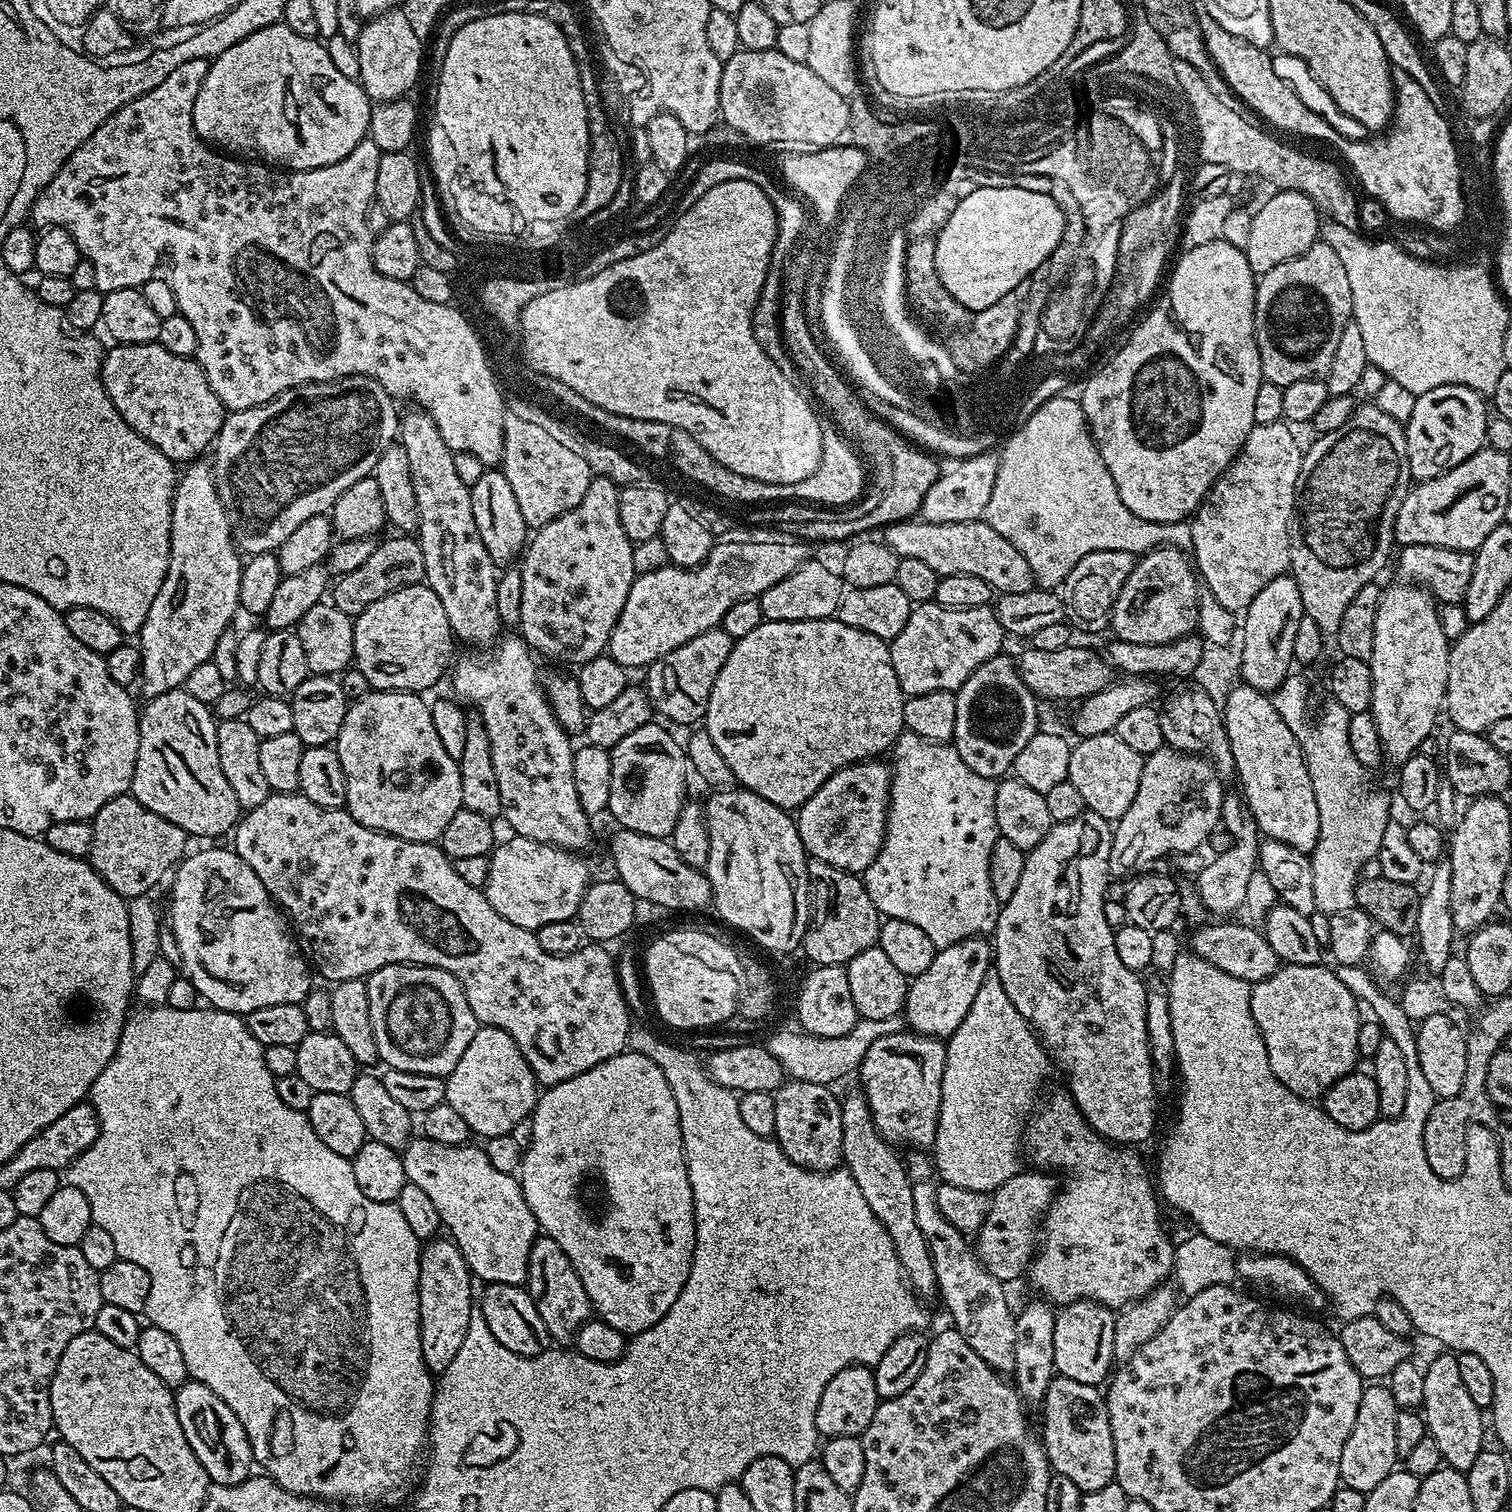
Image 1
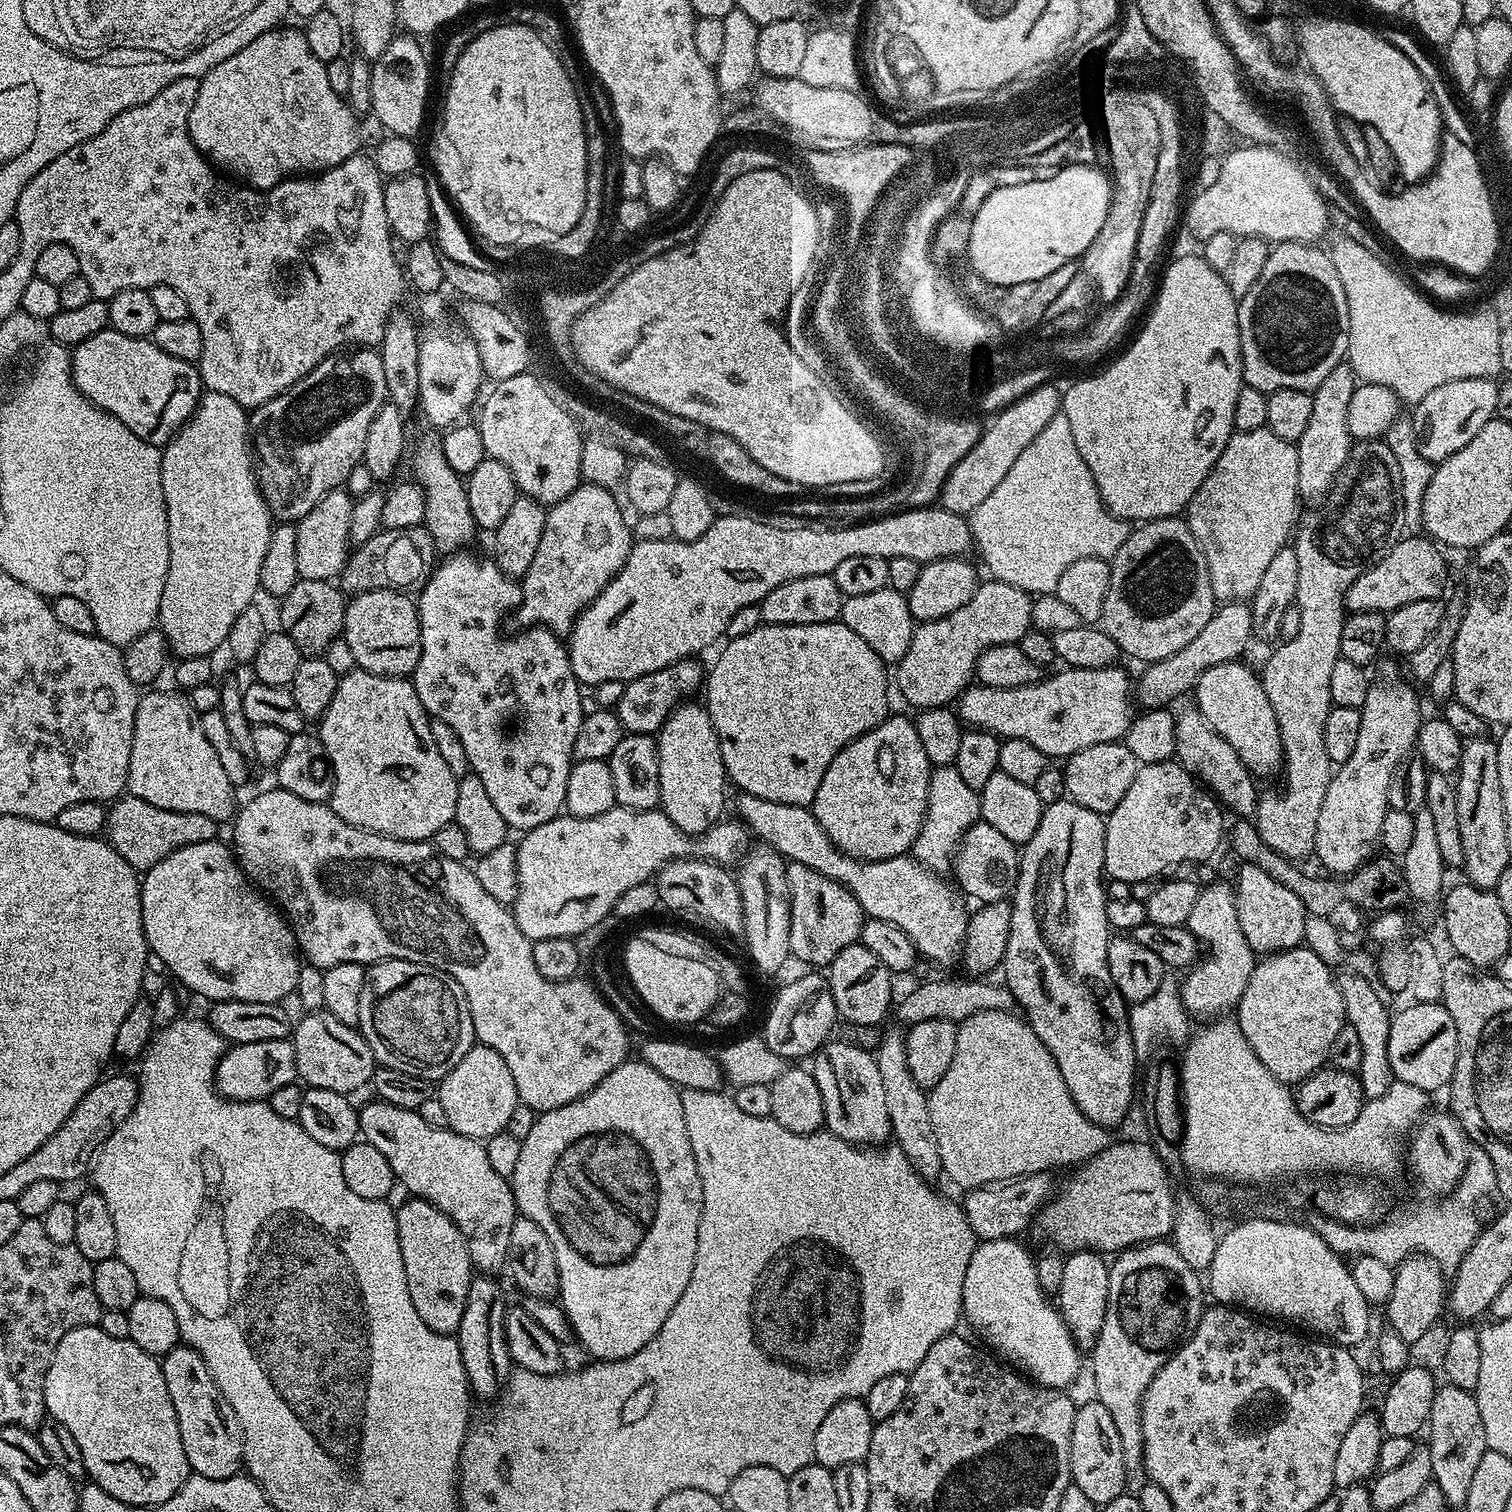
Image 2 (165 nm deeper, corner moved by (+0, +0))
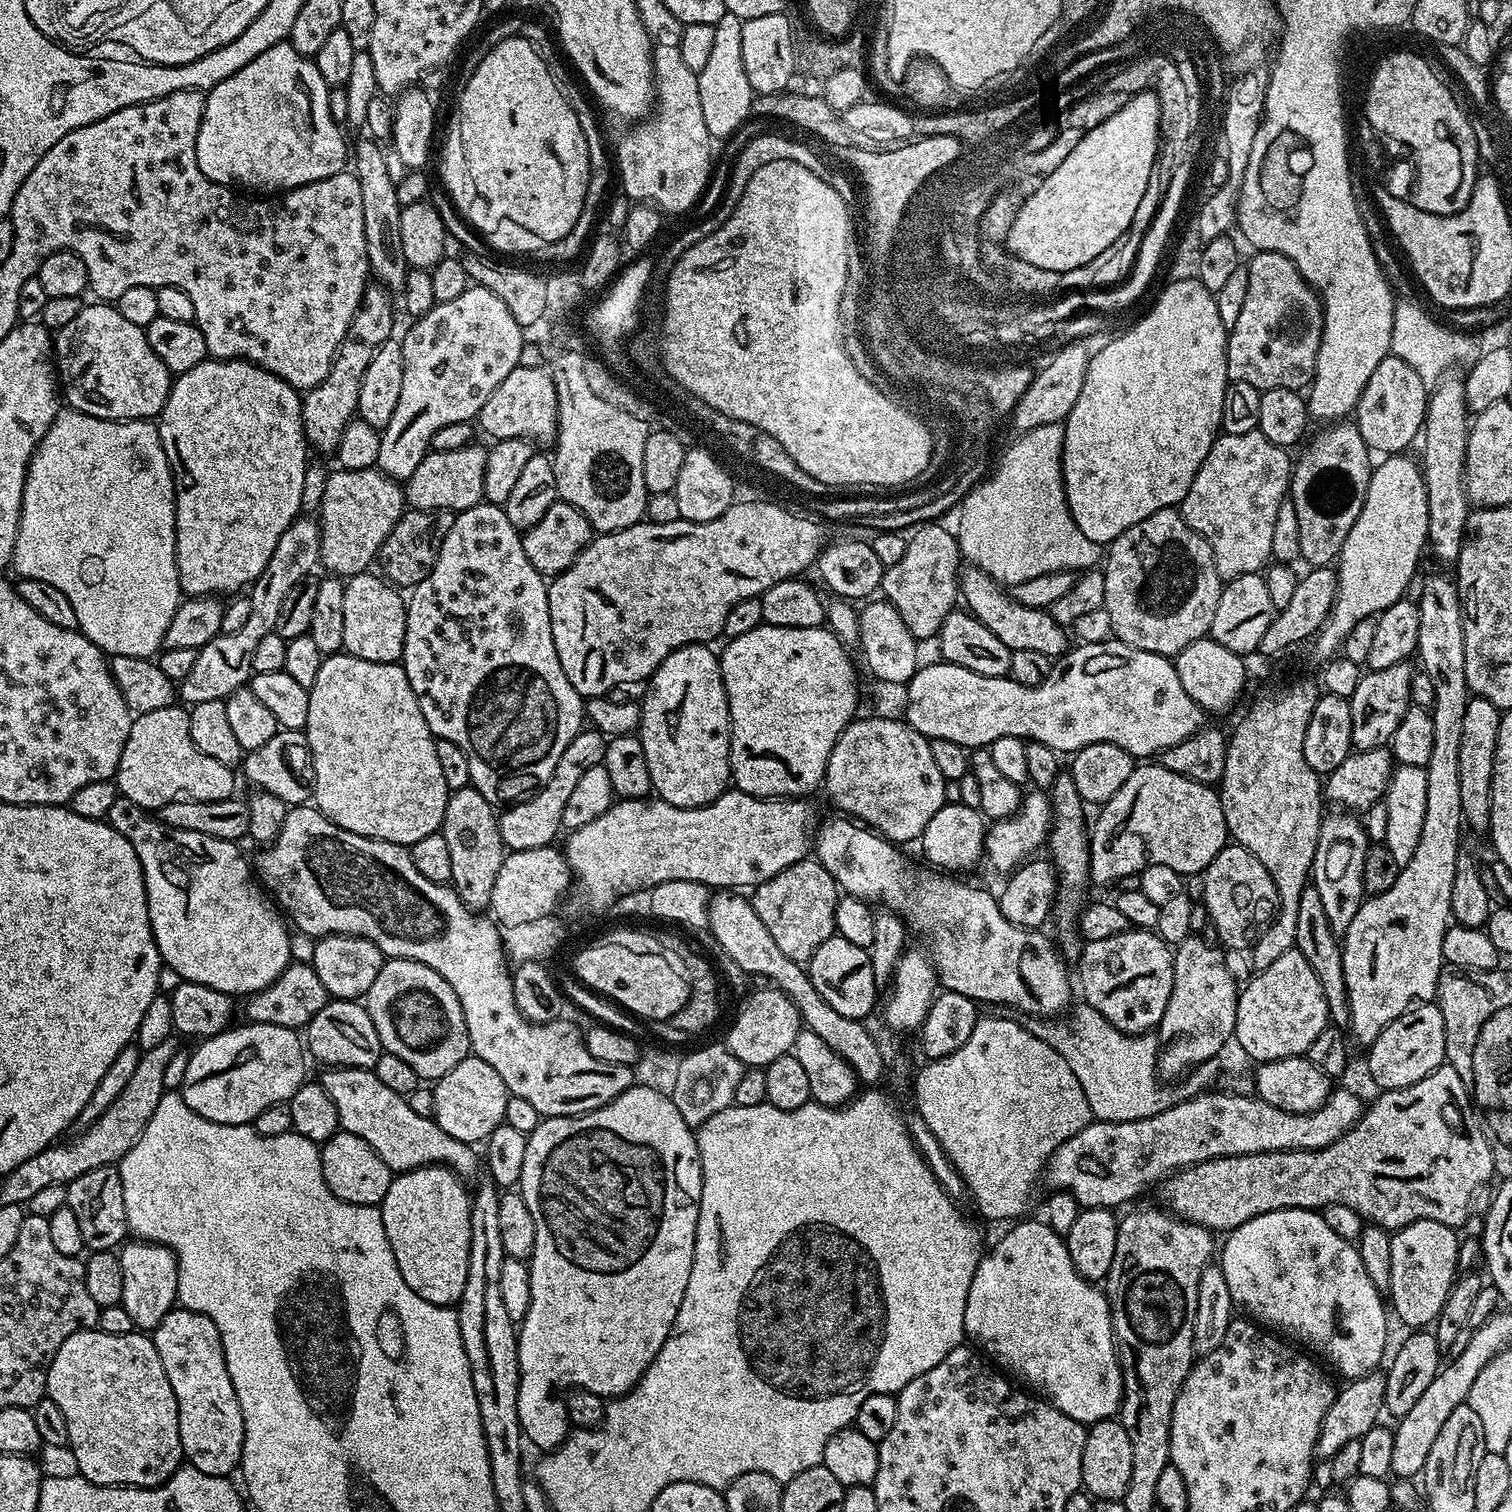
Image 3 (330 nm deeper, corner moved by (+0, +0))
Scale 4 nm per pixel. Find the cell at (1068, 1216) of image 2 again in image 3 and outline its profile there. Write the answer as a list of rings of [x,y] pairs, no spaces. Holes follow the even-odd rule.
[[[1445,1062],[1434,1069],[1422,1082],[1414,1082],[1405,1088],[1390,1088],[1379,1093],[1380,1097],[1363,1109],[1363,1116],[1348,1132],[1325,1148],[1316,1151],[1291,1151],[1291,1152],[1255,1152],[1245,1156],[1219,1156],[1213,1160],[1204,1160],[1201,1164],[1190,1164],[1186,1168],[1179,1169],[1163,1181],[1164,1200],[1173,1216],[1189,1223],[1200,1224],[1213,1233],[1227,1234],[1233,1228],[1242,1226],[1250,1218],[1258,1218],[1267,1212],[1282,1210],[1283,1208],[1310,1208],[1323,1210],[1331,1204],[1341,1204],[1356,1211],[1364,1222],[1369,1225],[1376,1225],[1387,1230],[1399,1230],[1410,1226],[1419,1220],[1433,1220],[1442,1222],[1446,1226],[1460,1230],[1468,1220],[1468,1207],[1472,1204],[1472,1195],[1487,1182],[1493,1179],[1494,1169],[1492,1167],[1492,1151],[1484,1137],[1484,1129],[1481,1128],[1478,1113],[1473,1105],[1472,1097],[1468,1094],[1467,1086],[1462,1082],[1458,1070]]]

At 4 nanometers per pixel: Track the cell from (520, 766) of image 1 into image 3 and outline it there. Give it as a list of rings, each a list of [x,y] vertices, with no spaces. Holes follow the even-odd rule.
[[[481,502],[470,506],[466,510],[457,512],[454,515],[454,526],[450,526],[450,534],[446,534],[446,542],[442,542],[442,550],[438,554],[438,562],[434,562],[434,570],[430,570],[430,574],[426,574],[426,578],[422,578],[422,582],[418,582],[411,589],[410,595],[406,600],[408,609],[408,617],[406,618],[406,638],[404,639],[404,655],[402,663],[406,670],[406,678],[410,678],[410,690],[414,690],[414,694],[418,698],[418,706],[422,706],[422,718],[426,718],[426,726],[430,726],[432,735],[445,740],[446,742],[454,742],[454,746],[458,746],[458,750],[462,750],[462,754],[466,754],[466,762],[470,765],[470,778],[472,779],[471,787],[478,789],[492,805],[499,805],[499,800],[508,800],[504,802],[520,802],[539,790],[550,778],[550,774],[554,774],[554,766],[558,766],[558,758],[562,758],[562,750],[566,750],[566,746],[570,746],[570,742],[574,737],[582,731],[586,724],[586,704],[579,694],[574,690],[574,686],[570,682],[570,678],[566,678],[566,670],[562,670],[562,662],[558,662],[558,650],[554,650],[554,634],[550,630],[550,602],[548,601],[548,584],[545,577],[540,575],[538,570],[534,570],[534,566],[530,566],[530,558],[526,558],[526,550],[524,549],[524,541],[521,533],[517,531],[515,526],[505,514],[503,507],[498,504],[490,504]]]

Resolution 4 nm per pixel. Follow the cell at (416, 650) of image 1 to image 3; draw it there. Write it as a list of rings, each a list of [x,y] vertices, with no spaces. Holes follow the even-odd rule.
[[[372,570],[344,580],[342,615],[346,618],[346,630],[342,634],[343,651],[349,656],[366,658],[366,662],[383,664],[397,663],[403,657],[408,609],[405,597],[400,597],[399,594],[401,595],[383,575]]]

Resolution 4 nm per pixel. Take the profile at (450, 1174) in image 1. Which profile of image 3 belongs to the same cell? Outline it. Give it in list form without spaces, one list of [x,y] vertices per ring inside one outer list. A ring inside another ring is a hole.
[[[325,1067],[321,1072],[324,1073],[318,1076],[318,1083],[330,1094],[330,1098],[334,1098],[341,1129],[365,1140],[393,1173],[439,1164],[452,1169],[461,1178],[477,1175],[477,1149],[466,1142],[450,1138],[450,1134],[446,1134],[446,1130],[442,1130],[435,1119],[414,1114],[405,1097],[394,1094],[394,1090],[378,1082],[375,1071],[367,1068]]]

